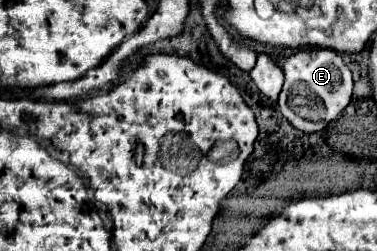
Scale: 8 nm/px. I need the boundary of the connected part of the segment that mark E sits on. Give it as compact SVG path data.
M305 47L295 51L285 63L285 85L279 95L279 111L301 133L323 131L333 119L337 119L351 101L353 79L351 71L339 57L339 53L323 47Z

